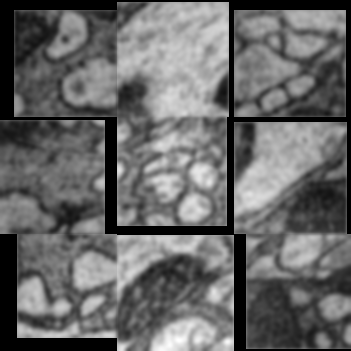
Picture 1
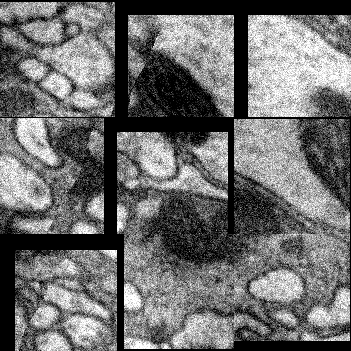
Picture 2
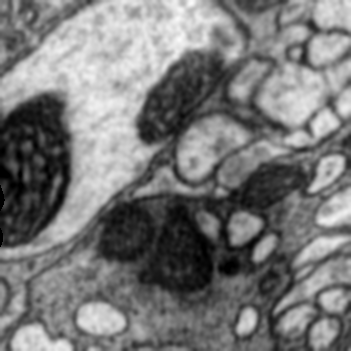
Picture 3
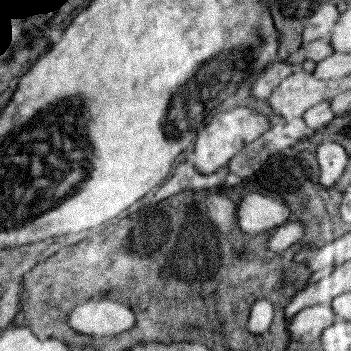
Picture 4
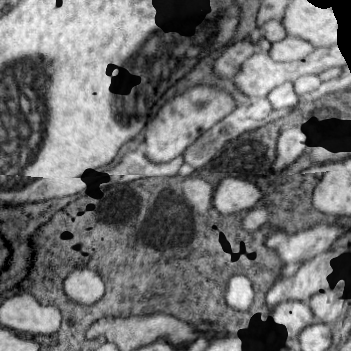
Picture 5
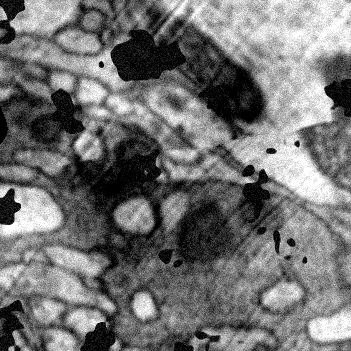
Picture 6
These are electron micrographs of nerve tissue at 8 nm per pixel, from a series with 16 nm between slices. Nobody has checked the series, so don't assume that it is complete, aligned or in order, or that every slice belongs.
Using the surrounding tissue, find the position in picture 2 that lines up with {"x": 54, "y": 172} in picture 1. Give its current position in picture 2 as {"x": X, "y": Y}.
{"x": 174, "y": 288}

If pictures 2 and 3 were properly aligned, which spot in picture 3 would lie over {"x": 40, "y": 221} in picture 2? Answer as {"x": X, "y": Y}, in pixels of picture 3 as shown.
{"x": 327, "y": 236}

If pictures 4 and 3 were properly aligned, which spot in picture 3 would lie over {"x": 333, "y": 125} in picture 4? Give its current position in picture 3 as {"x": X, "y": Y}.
{"x": 341, "y": 134}

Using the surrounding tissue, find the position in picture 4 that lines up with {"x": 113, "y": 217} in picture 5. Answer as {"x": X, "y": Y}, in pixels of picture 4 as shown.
{"x": 144, "y": 245}

